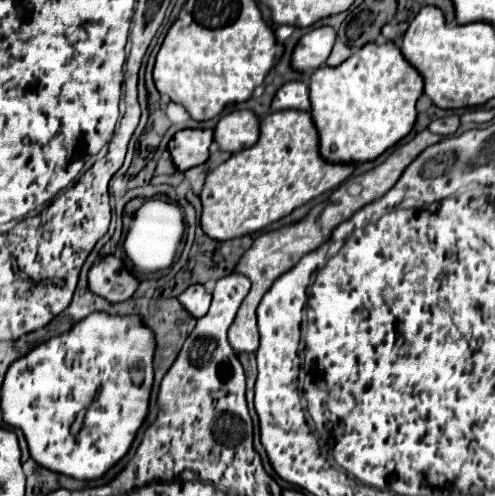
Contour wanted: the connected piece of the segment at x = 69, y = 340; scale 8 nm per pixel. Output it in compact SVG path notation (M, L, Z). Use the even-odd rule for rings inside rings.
M92 313L92 317L80 321L72 333L64 333L64 337L52 337L52 341L36 345L28 355L10 365L2 389L4 421L24 431L30 455L40 466L76 479L98 479L128 453L138 427L146 419L152 389L152 357L154 341L152 333L148 333L144 325L136 325L132 317L104 317L104 313ZM80 411L86 411L84 423L80 431L70 433L70 427Z

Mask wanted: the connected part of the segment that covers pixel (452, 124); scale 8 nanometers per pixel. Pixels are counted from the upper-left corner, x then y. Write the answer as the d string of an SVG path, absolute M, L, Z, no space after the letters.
M450 115L450 117L444 117L444 119L436 119L428 125L428 129L440 137L448 137L448 135L454 135L456 129L460 125L460 119L458 115Z

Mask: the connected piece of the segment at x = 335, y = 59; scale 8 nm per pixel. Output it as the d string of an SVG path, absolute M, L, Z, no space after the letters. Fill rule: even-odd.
M336 41L334 47L332 47L330 57L326 59L326 65L328 65L328 67L338 67L338 65L340 65L342 61L346 61L350 55L352 55L350 47L348 47L346 43L342 43L342 41Z

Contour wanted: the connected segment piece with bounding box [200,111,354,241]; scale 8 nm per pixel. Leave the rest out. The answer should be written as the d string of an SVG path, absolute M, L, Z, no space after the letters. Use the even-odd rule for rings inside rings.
M276 111L268 113L260 121L260 139L250 149L234 153L228 161L212 169L204 181L200 201L202 201L202 215L200 225L210 239L228 241L234 237L250 235L258 229L268 227L274 221L290 215L296 207L302 207L310 199L338 187L350 173L352 165L334 165L320 157L318 153L318 133L312 123L310 113L306 111Z

